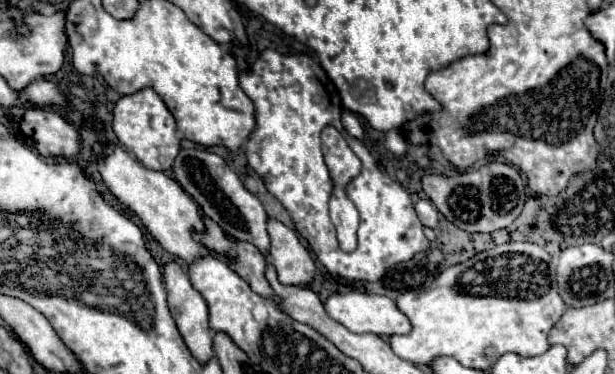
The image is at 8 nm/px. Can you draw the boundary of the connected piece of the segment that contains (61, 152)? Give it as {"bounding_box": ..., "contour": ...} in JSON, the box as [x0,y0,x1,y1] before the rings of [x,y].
{"bounding_box":[23,107,81,159],"contour":[[[29,107],[23,115],[23,123],[31,127],[33,149],[43,157],[75,159],[81,153],[79,133],[59,113],[51,109]]]}

